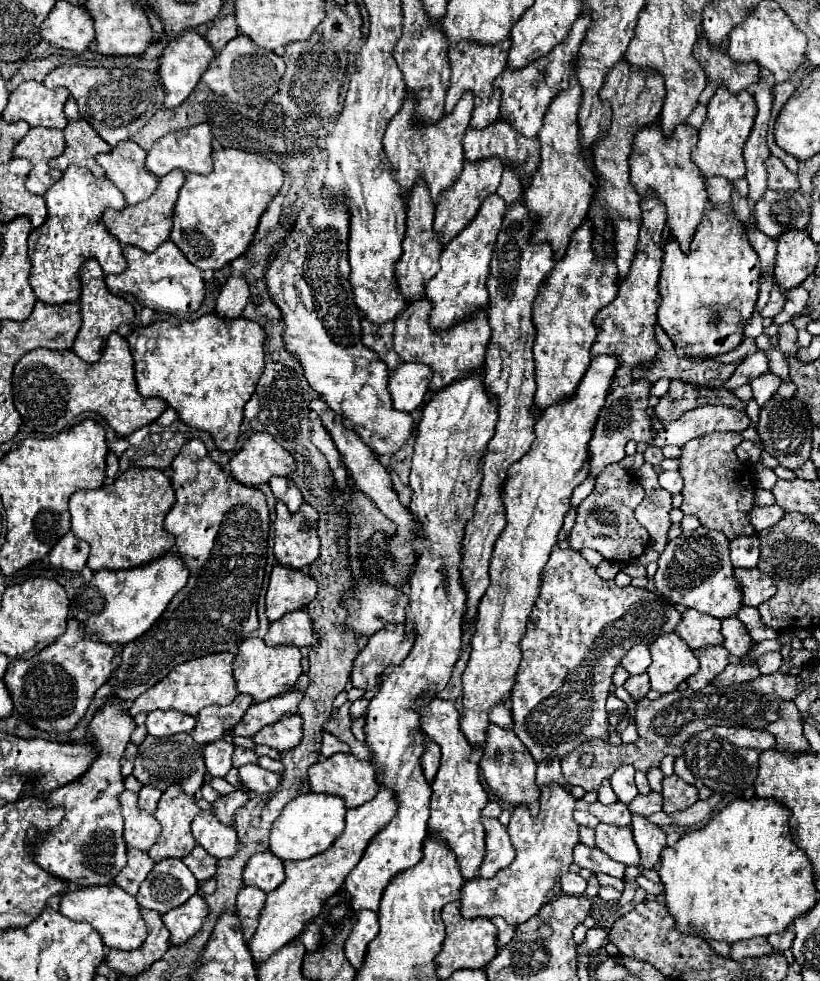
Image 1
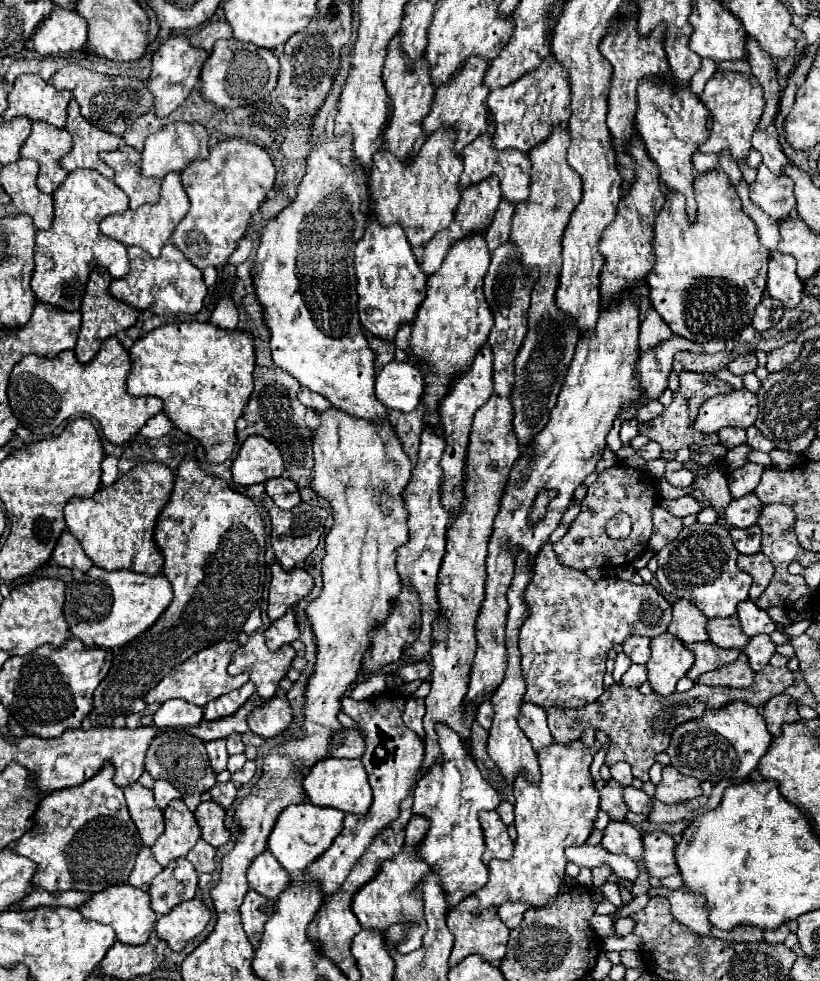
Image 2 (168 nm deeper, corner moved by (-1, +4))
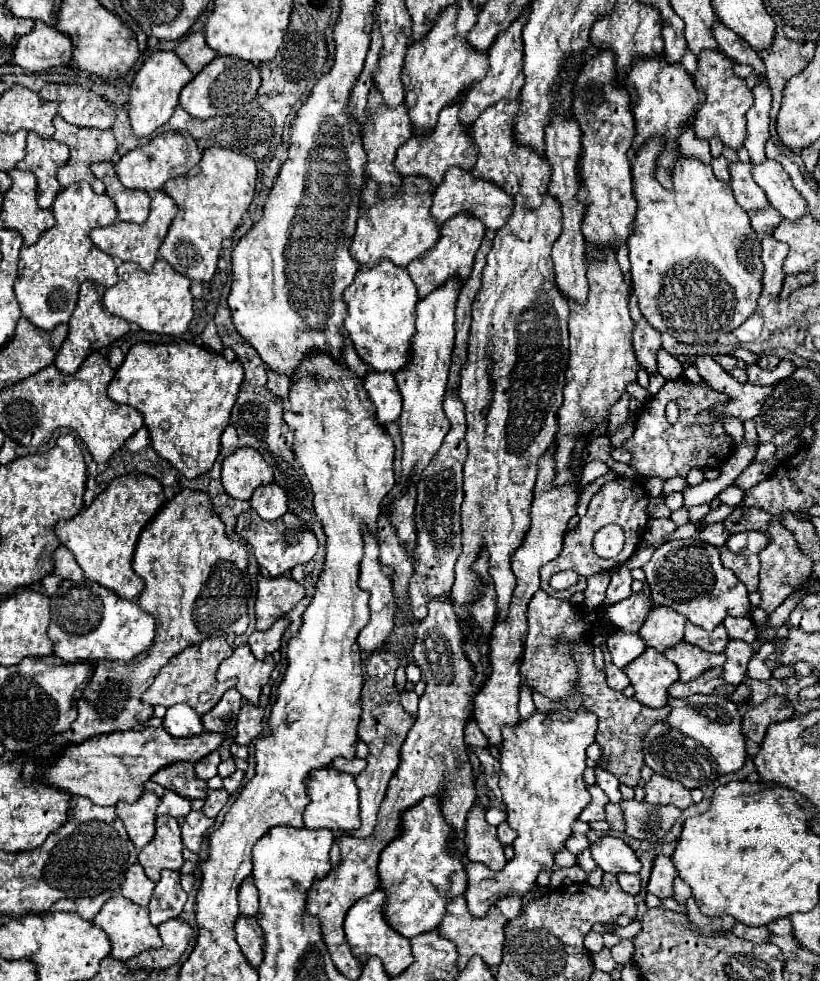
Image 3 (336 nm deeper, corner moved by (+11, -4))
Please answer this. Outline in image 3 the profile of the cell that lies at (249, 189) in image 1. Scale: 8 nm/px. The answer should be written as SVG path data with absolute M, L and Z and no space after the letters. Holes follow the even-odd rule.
M212 146L204 152L200 164L186 176L172 178L162 188L180 208L162 246L164 258L176 272L196 282L208 282L216 272L222 240L230 238L240 226L244 212L256 192L256 164L250 156Z

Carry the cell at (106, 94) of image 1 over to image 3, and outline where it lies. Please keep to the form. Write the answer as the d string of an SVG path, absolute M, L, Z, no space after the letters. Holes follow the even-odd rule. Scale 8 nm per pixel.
M46 84L40 90L40 98L48 102L58 102L58 116L74 126L108 130L112 128L116 118L110 102L82 86Z

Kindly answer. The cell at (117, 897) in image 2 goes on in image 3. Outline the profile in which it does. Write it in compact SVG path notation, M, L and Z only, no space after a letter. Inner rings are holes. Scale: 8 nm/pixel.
M114 896L110 898L102 910L98 912L98 916L94 918L94 924L98 928L102 928L110 940L112 940L112 956L116 960L130 960L134 958L136 954L140 952L146 952L146 950L158 950L162 946L162 938L158 936L158 930L156 926L150 922L148 918L148 908L142 908L142 906L136 906L132 904L132 900L124 898L124 896Z

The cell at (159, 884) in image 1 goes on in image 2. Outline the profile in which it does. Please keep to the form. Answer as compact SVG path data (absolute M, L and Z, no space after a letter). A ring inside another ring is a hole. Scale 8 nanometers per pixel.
M186 858L172 860L150 886L150 906L162 916L168 914L176 904L192 900L198 888L198 874Z

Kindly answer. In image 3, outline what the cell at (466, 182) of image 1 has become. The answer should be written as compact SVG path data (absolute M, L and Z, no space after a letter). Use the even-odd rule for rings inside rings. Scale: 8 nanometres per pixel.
M458 214L456 218L450 218L440 228L440 240L438 240L438 244L430 252L426 252L424 256L420 256L420 258L416 258L414 262L408 264L408 272L410 272L410 278L416 284L418 298L426 298L432 290L436 290L438 286L442 286L450 278L458 278L462 284L466 282L468 274L472 272L474 254L480 248L484 230L486 230L484 224L478 218L472 218L470 214Z

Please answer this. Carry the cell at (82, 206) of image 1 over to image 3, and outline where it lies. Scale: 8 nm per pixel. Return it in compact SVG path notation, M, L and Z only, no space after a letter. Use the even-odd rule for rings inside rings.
M76 182L56 196L52 214L56 218L56 226L44 232L34 246L22 248L18 278L14 282L14 294L22 316L44 330L68 324L72 310L76 308L78 288L84 280L104 284L106 288L118 282L112 256L96 250L90 240L90 230L116 222L116 204L106 194L96 194L88 182Z

